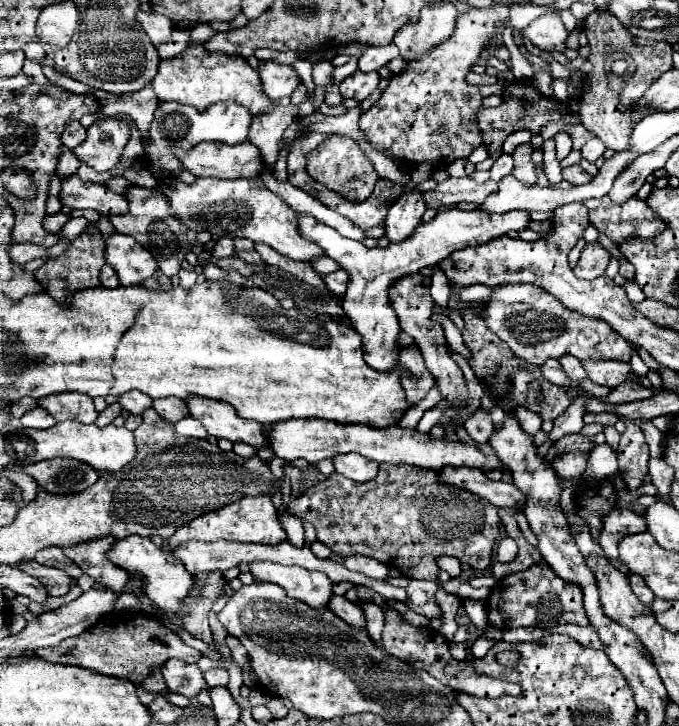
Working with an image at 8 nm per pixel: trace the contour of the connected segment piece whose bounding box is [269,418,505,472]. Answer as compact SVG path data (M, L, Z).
M317 418L307 420L289 420L289 422L273 422L269 426L269 448L283 460L295 462L299 458L315 464L323 458L333 458L337 454L357 452L373 462L387 462L387 464L411 464L419 468L439 470L441 466L469 466L481 470L505 470L505 464L497 454L485 454L477 446L467 442L445 442L443 438L433 440L429 432L419 432L417 428L371 428L371 426L341 426L337 422L325 422Z

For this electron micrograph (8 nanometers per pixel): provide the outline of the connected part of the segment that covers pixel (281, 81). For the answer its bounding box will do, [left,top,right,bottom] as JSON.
[259,62,301,100]

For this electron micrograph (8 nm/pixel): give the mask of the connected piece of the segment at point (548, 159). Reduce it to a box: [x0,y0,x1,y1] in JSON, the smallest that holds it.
[543,139,561,182]

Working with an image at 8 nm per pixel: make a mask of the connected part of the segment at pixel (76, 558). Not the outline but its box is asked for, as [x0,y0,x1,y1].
[63,536,129,592]

